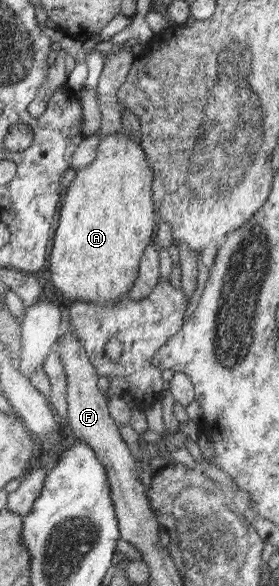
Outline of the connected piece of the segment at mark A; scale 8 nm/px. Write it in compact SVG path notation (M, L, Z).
M118 131L100 139L100 143L96 148L96 159L92 164L86 168L78 169L76 176L72 182L67 186L65 193L62 197L61 218L58 221L57 234L53 240L53 252L50 253L50 278L52 278L51 289L60 296L61 299L67 303L71 302L92 302L92 303L116 303L120 302L120 296L131 292L132 284L136 284L136 272L138 272L138 262L145 256L145 250L148 244L152 242L154 230L156 230L156 216L157 210L154 210L153 199L153 180L154 173L150 167L148 155L145 149L141 146L140 138L130 137L129 134Z

